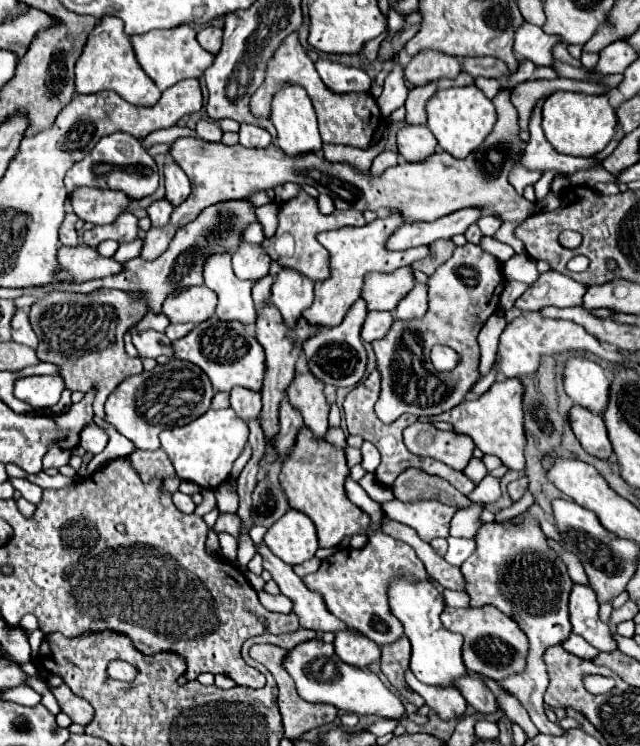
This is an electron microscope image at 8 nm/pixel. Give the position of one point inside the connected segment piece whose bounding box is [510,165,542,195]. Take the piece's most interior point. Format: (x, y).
(521, 177)

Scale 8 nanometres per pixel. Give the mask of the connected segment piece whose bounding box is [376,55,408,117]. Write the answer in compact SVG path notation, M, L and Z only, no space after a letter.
M394 55L390 59L392 71L388 73L386 81L384 81L384 89L382 95L376 99L382 111L382 117L390 115L392 111L396 111L400 105L404 105L406 97L408 97L408 87L404 83L404 67L398 63L398 55Z

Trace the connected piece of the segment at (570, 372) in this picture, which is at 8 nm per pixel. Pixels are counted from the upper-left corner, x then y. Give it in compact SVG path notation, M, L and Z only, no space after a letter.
M572 357L564 369L564 389L568 397L596 415L604 415L610 401L610 379L592 359Z

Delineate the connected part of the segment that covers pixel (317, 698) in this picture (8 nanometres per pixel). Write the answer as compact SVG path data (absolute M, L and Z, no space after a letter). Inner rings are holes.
M320 639L304 641L302 645L296 645L294 649L286 653L282 667L294 679L298 695L304 701L330 703L330 705L336 705L340 711L350 711L358 715L380 715L380 717L390 717L390 719L400 719L404 715L402 701L390 689L386 689L384 683L372 671L342 663L334 653L332 643L324 643ZM318 659L328 659L330 663L334 661L332 669L330 667L324 669L326 661L318 661Z

